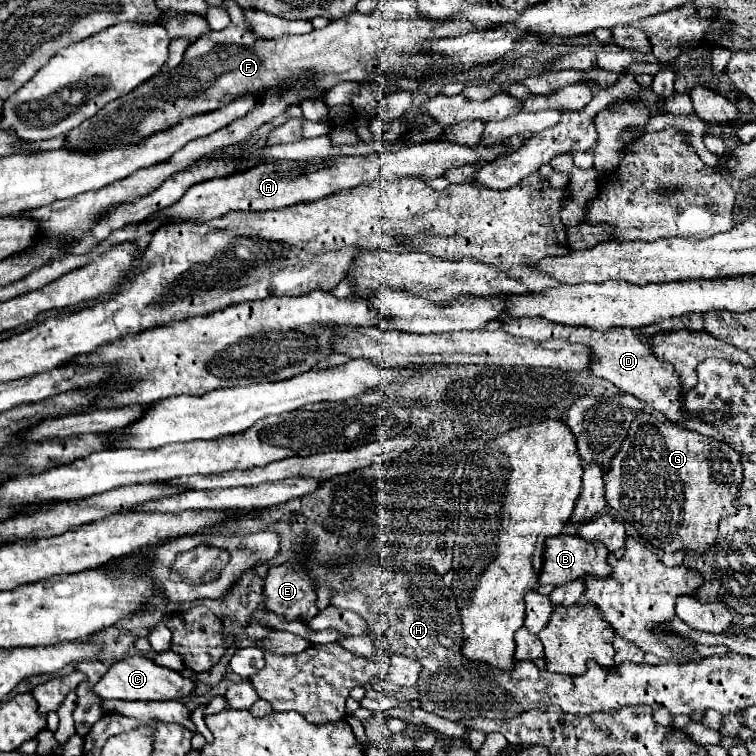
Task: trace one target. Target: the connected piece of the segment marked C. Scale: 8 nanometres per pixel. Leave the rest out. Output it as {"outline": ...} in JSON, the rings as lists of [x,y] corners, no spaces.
{"outline":[[[129,656],[115,662],[107,670],[107,674],[99,680],[99,684],[95,684],[95,692],[105,700],[145,700],[145,702],[183,700],[195,692],[195,682],[171,668],[157,666],[145,656]]]}

